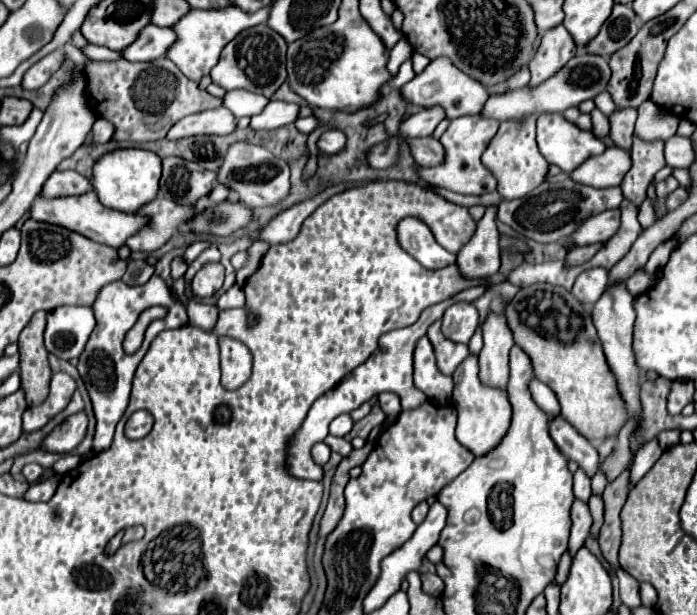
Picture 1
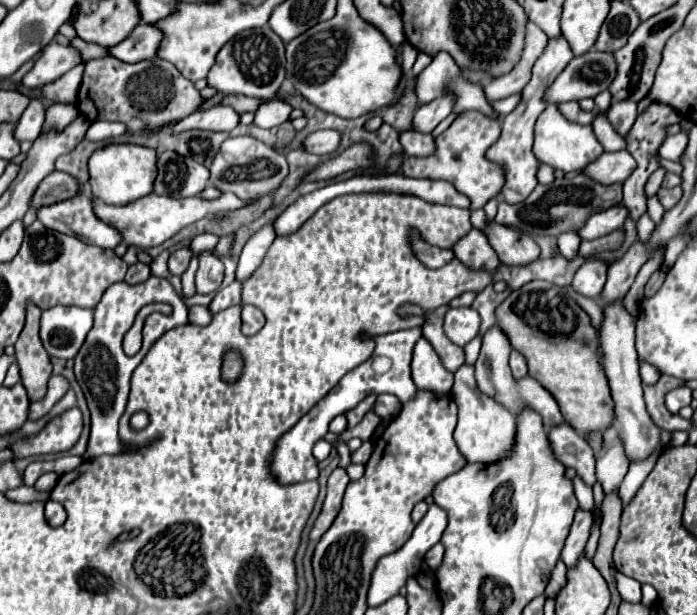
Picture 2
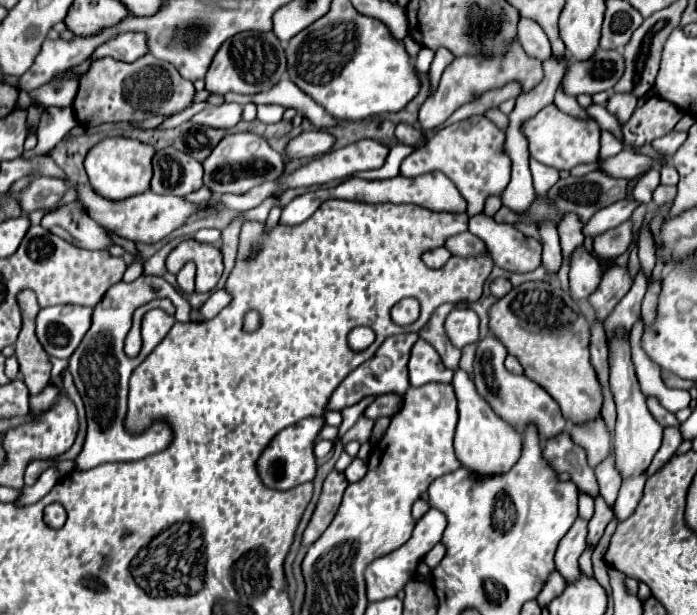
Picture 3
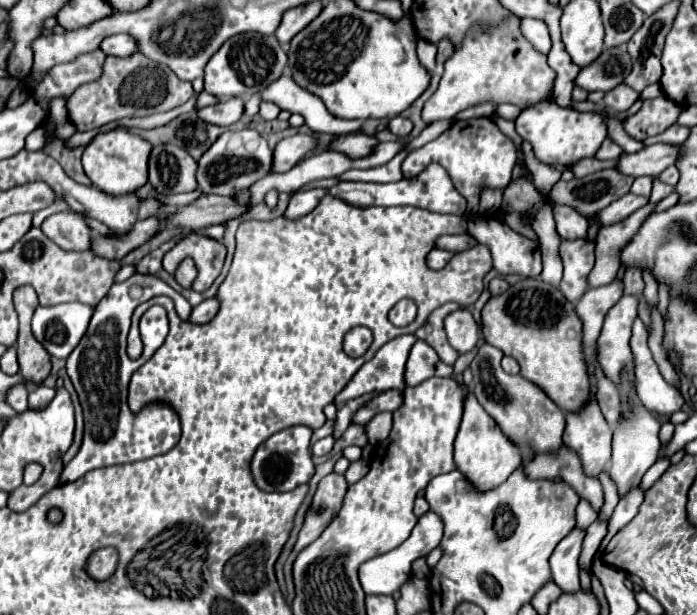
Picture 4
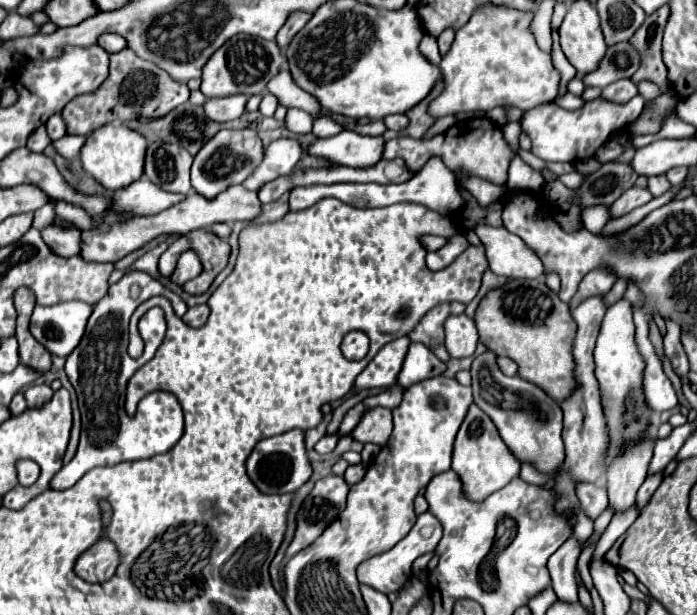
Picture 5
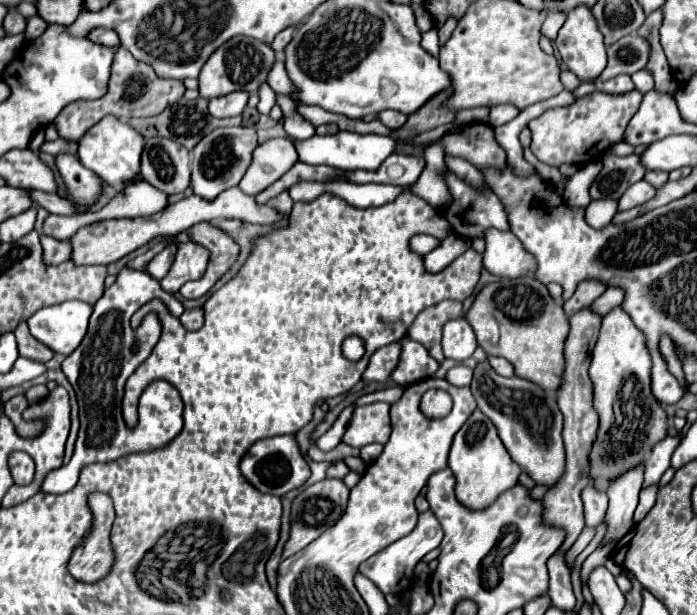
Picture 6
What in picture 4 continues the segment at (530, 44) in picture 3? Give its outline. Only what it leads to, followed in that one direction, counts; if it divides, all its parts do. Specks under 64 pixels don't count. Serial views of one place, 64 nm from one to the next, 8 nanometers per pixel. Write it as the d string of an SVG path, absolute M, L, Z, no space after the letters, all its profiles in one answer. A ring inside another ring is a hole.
M522 20L522 34L534 44L534 48L542 54L550 52L550 34L544 20Z

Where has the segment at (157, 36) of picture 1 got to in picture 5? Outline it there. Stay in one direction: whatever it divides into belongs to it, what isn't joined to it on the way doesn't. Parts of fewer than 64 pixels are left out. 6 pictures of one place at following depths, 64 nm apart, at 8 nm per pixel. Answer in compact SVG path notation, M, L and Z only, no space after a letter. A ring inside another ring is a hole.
M114 32L100 34L100 40L98 40L98 44L100 44L104 50L108 50L110 54L114 54L114 52L118 52L118 50L126 48L126 40L124 40L120 34L114 34Z

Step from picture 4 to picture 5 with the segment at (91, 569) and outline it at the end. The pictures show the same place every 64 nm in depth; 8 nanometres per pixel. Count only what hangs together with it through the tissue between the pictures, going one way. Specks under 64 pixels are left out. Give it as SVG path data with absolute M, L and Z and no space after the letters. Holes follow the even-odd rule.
M102 534L98 542L94 542L88 550L84 550L80 560L76 560L74 570L86 582L106 582L116 572L118 562L120 558L116 546L112 546L106 534Z

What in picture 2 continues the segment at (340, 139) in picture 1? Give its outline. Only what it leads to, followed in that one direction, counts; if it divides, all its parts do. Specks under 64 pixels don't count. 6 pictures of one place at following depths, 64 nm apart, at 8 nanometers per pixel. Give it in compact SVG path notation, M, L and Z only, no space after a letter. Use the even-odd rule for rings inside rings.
M316 130L310 136L306 136L306 140L302 142L302 148L308 154L318 154L318 156L326 156L332 154L340 144L340 134L336 130Z

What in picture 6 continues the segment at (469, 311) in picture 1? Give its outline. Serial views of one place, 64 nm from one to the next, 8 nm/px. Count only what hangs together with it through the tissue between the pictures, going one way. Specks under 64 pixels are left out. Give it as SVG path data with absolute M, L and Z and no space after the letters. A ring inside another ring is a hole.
M458 318L452 322L446 322L444 332L442 332L442 350L444 356L456 362L464 362L466 358L472 356L476 350L476 336L466 318Z

